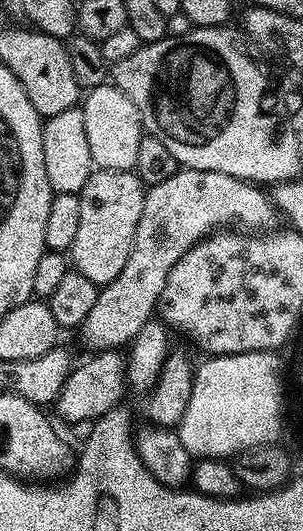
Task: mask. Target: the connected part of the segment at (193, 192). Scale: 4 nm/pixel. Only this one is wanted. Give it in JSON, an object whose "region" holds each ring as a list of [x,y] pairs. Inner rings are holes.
{"region":[[[180,168],[167,180],[161,180],[161,184],[147,186],[143,196],[141,220],[137,220],[137,232],[133,236],[133,248],[129,248],[129,260],[125,260],[125,268],[121,268],[117,280],[100,289],[89,316],[85,316],[81,327],[84,344],[92,346],[90,349],[98,352],[114,350],[131,343],[141,332],[141,327],[156,313],[159,297],[173,264],[177,264],[177,260],[181,260],[181,256],[185,256],[185,252],[189,252],[193,244],[224,228],[266,232],[276,225],[275,217],[277,218],[275,204],[266,189],[254,182],[244,182],[242,178],[225,176],[225,172]]]}

